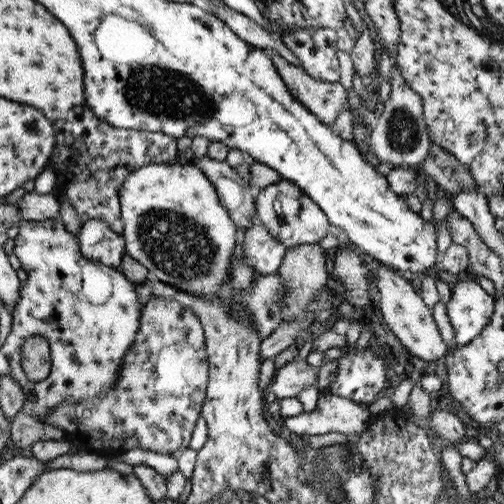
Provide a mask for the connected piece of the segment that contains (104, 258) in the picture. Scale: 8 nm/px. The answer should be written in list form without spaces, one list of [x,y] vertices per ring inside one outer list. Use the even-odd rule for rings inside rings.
[[[87,220],[76,234],[79,253],[111,268],[120,265],[124,255],[123,235],[111,231],[101,220]]]

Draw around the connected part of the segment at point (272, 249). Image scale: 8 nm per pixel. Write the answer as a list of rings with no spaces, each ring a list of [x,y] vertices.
[[[256,223],[240,233],[241,256],[247,266],[259,275],[277,272],[286,248],[268,233],[267,228]]]

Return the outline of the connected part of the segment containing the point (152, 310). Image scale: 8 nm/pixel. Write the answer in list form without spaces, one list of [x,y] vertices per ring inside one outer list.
[[[153,295],[142,306],[139,330],[133,342],[121,361],[117,380],[113,384],[115,388],[111,386],[111,390],[103,398],[85,398],[77,404],[61,402],[47,416],[41,418],[41,422],[61,429],[65,440],[83,454],[100,453],[108,457],[140,448],[173,456],[173,452],[183,451],[190,441],[193,427],[200,417],[208,381],[203,329],[197,315],[173,299]]]

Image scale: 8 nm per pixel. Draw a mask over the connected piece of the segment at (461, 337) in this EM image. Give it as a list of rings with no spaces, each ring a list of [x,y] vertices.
[[[466,273],[456,281],[444,305],[453,330],[453,347],[456,347],[472,341],[487,325],[493,312],[494,298]]]

